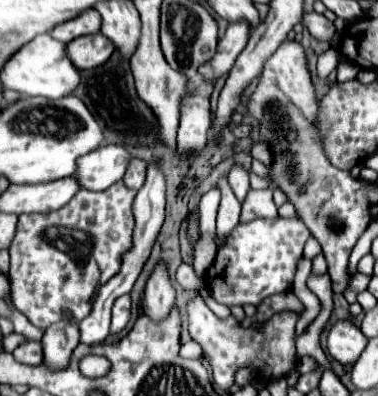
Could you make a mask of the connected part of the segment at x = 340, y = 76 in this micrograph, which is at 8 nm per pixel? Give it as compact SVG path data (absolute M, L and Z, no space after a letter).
M345 61L339 63L336 69L337 81L345 82L345 81L355 79L360 69L361 68L358 65L355 65L355 63L351 63L351 61Z

